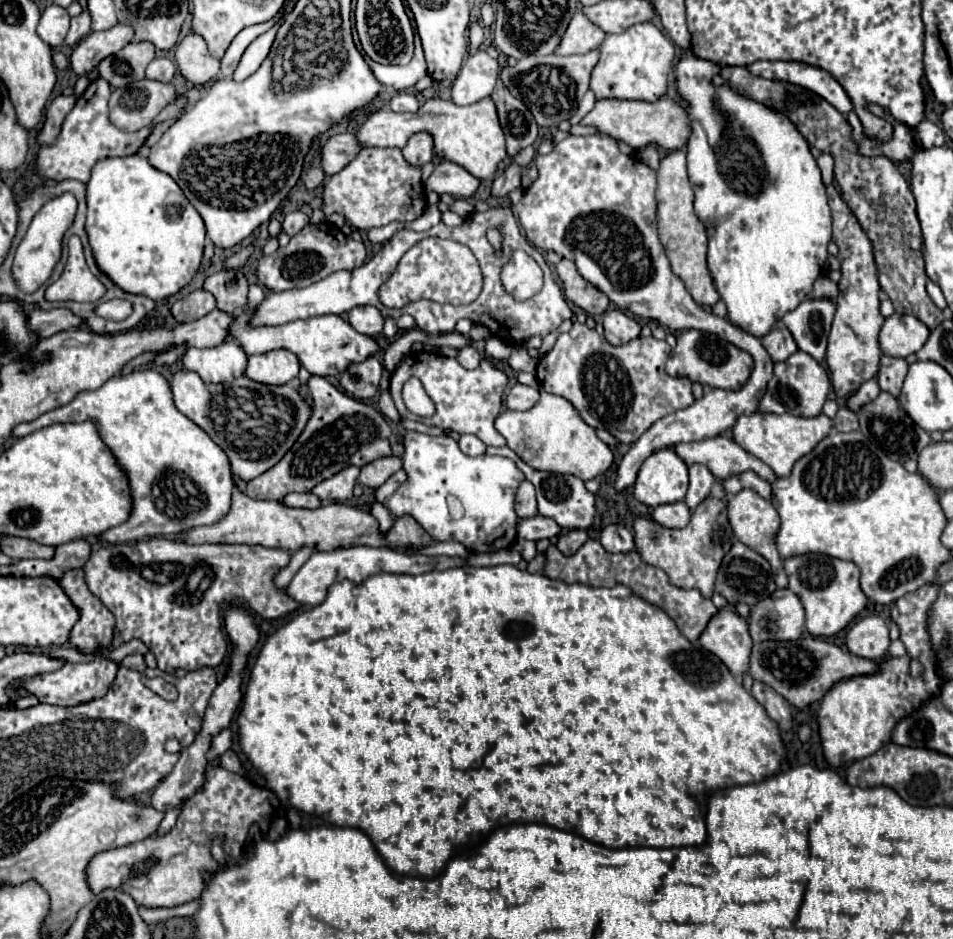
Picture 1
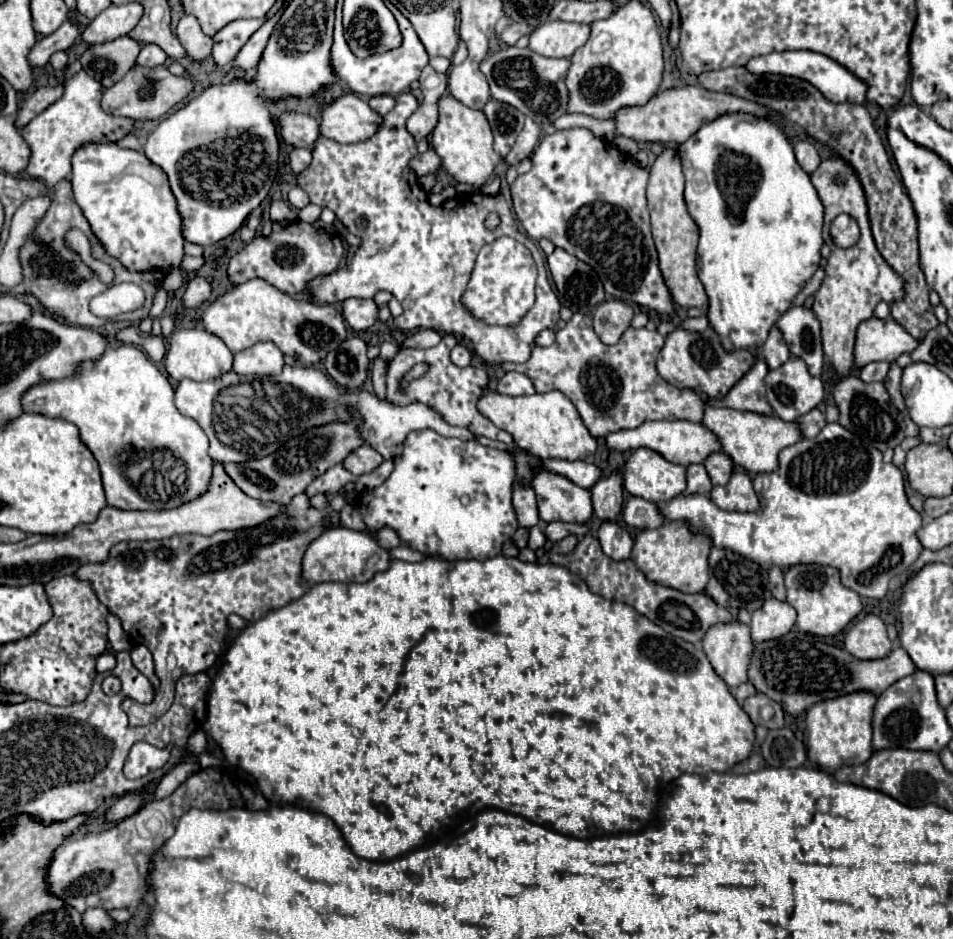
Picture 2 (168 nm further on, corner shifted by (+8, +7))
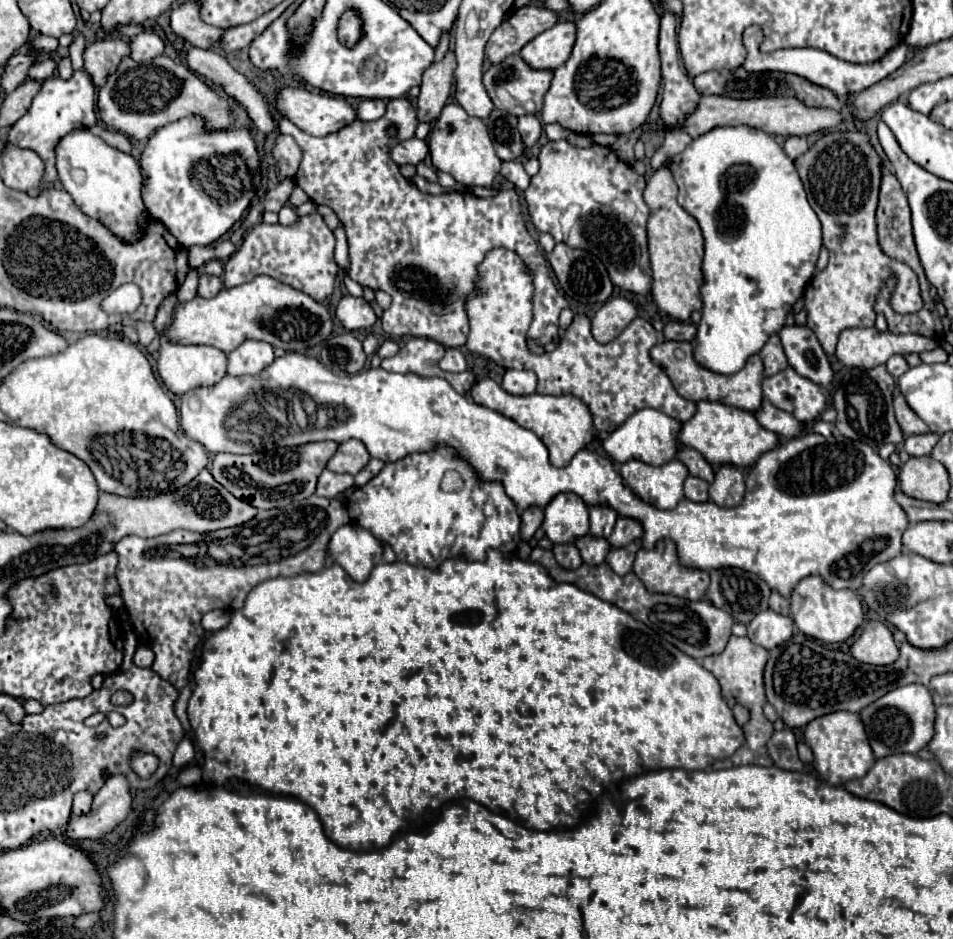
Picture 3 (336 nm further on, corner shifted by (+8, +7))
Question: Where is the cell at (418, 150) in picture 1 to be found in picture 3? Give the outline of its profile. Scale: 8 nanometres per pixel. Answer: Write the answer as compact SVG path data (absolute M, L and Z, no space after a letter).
M448 52L442 62L432 64L424 72L422 84L420 84L418 108L416 108L418 122L432 124L440 116L440 110L444 108L452 90L454 70L456 70L456 58L454 58L454 52Z

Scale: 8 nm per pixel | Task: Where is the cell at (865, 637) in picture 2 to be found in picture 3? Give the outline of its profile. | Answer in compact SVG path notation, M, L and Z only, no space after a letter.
M872 620L864 626L850 652L858 662L874 666L886 666L898 658L898 646L894 644L892 632L880 620Z

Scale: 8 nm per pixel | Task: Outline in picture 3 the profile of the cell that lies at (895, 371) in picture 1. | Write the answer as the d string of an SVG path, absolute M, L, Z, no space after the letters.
M894 388L894 412L898 418L898 424L902 426L904 436L912 436L912 434L922 434L922 432L930 432L930 428L916 416L916 412L906 404L900 388Z

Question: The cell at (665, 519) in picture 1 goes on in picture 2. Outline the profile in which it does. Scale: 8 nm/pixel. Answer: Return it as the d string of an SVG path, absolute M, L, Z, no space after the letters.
M630 498L628 504L624 506L622 520L630 528L638 528L638 530L654 530L664 524L662 514L658 512L658 504L648 502L644 498Z

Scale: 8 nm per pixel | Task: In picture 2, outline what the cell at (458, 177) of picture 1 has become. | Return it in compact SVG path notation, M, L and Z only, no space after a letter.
M428 148L426 152L414 156L414 160L410 160L410 166L414 168L414 172L418 176L424 176L424 174L436 174L436 170L440 170L440 158L436 156L436 152L432 148Z

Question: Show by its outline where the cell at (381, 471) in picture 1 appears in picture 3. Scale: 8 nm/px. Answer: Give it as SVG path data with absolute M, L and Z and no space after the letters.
M348 440L338 446L338 452L330 458L328 466L332 472L348 472L358 474L370 460L370 454L366 452L366 446L360 440Z

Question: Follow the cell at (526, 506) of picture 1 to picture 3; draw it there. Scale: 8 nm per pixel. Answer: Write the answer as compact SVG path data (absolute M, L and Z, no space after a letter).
M530 506L530 508L522 510L522 528L520 528L522 540L530 540L534 536L534 532L542 524L542 518L544 518L544 512L540 506Z

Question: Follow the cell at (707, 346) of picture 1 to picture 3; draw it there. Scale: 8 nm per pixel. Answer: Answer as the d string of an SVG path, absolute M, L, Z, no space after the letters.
M668 340L664 344L658 344L650 350L652 360L664 368L664 372L668 374L668 378L672 380L676 392L692 402L700 402L700 400L710 400L710 402L722 402L728 406L736 406L742 410L758 410L760 402L762 402L762 378L764 378L764 366L762 366L762 358L758 354L750 356L746 366L742 370L738 370L736 374L716 374L704 366L700 366L694 358L694 344L692 342L676 342L676 340Z

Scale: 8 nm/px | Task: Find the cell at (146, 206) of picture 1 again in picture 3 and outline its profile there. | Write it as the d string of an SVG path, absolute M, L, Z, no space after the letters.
M82 128L70 132L70 136L64 136L58 142L56 168L64 190L72 196L84 214L102 222L124 244L134 244L142 238L150 218L142 198L146 176L140 162L132 154L108 146L102 138Z

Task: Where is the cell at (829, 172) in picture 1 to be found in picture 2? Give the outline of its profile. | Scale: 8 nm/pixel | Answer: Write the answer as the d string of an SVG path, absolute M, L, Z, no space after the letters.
M798 140L798 142L794 144L794 154L796 154L796 160L798 160L800 168L802 168L804 172L808 172L808 174L814 172L814 170L818 168L818 164L820 164L820 154L818 154L818 150L814 148L812 142Z

